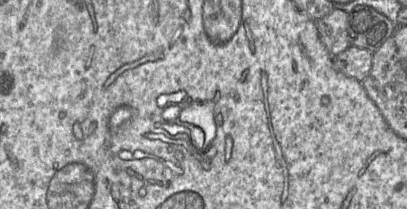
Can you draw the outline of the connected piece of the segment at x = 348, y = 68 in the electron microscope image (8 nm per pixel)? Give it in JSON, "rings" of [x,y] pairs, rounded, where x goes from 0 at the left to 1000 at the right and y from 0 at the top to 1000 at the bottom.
{"rings":[[[857,220],[830,263],[818,268],[818,321],[830,344],[892,388],[914,321],[916,254],[897,230]]]}

